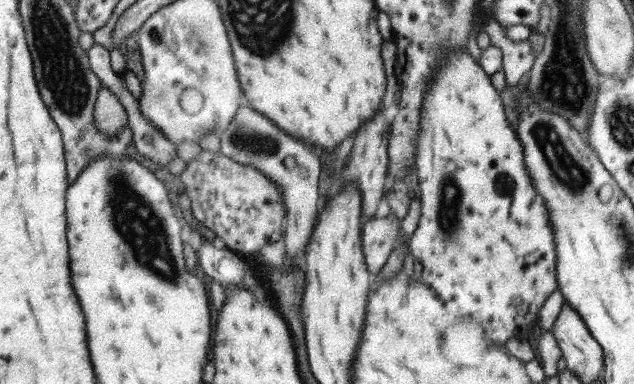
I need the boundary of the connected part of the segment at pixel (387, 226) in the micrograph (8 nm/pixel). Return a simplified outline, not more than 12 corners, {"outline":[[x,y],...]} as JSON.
{"outline":[[369,217],[361,250],[370,275],[386,263],[399,235],[399,219]]}

